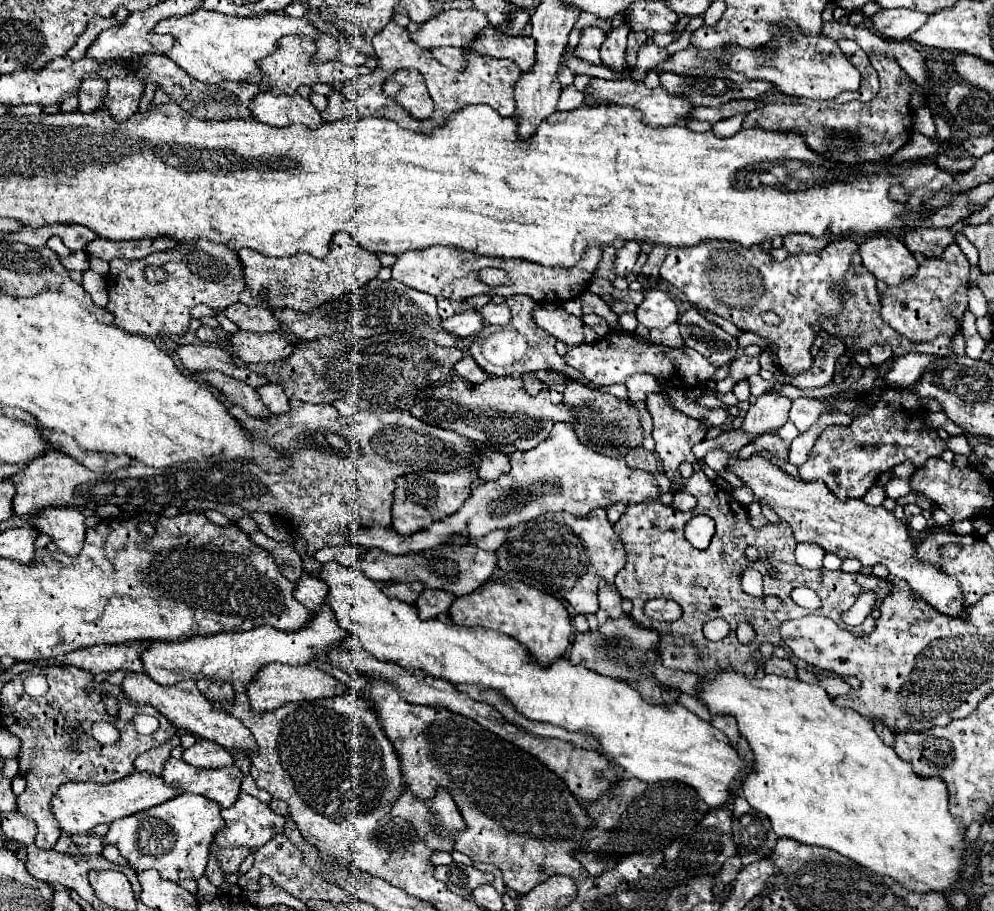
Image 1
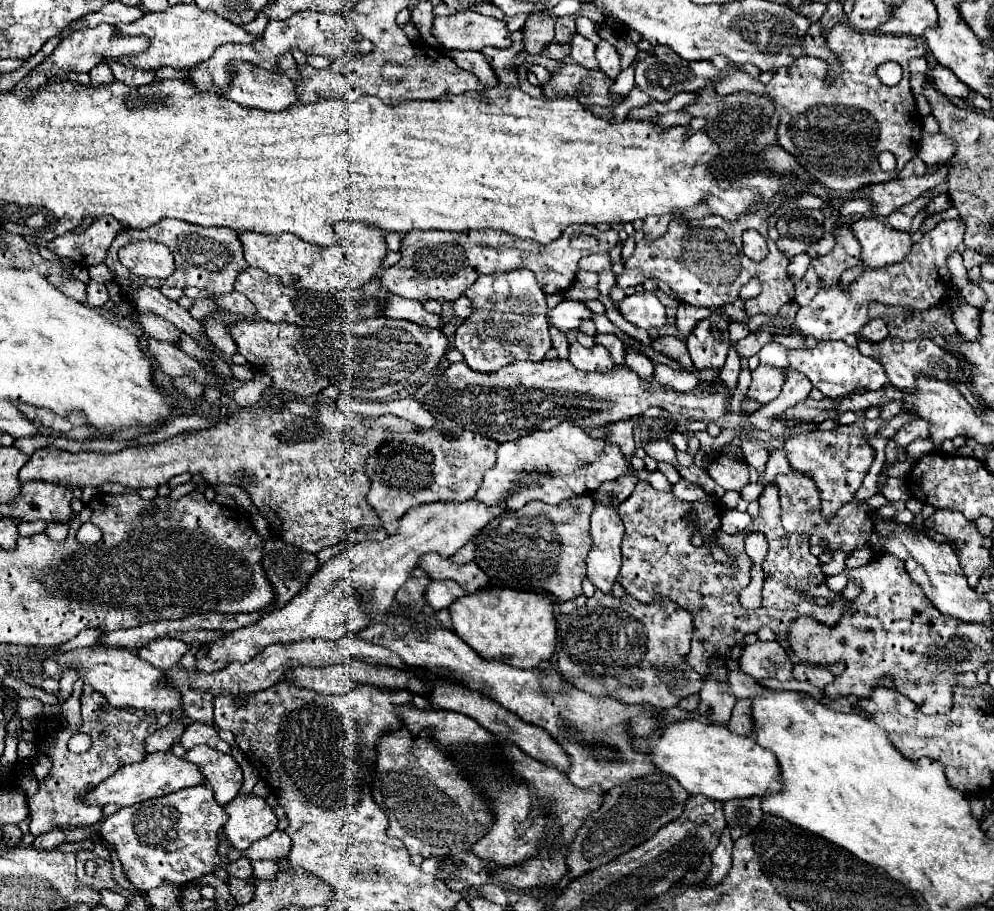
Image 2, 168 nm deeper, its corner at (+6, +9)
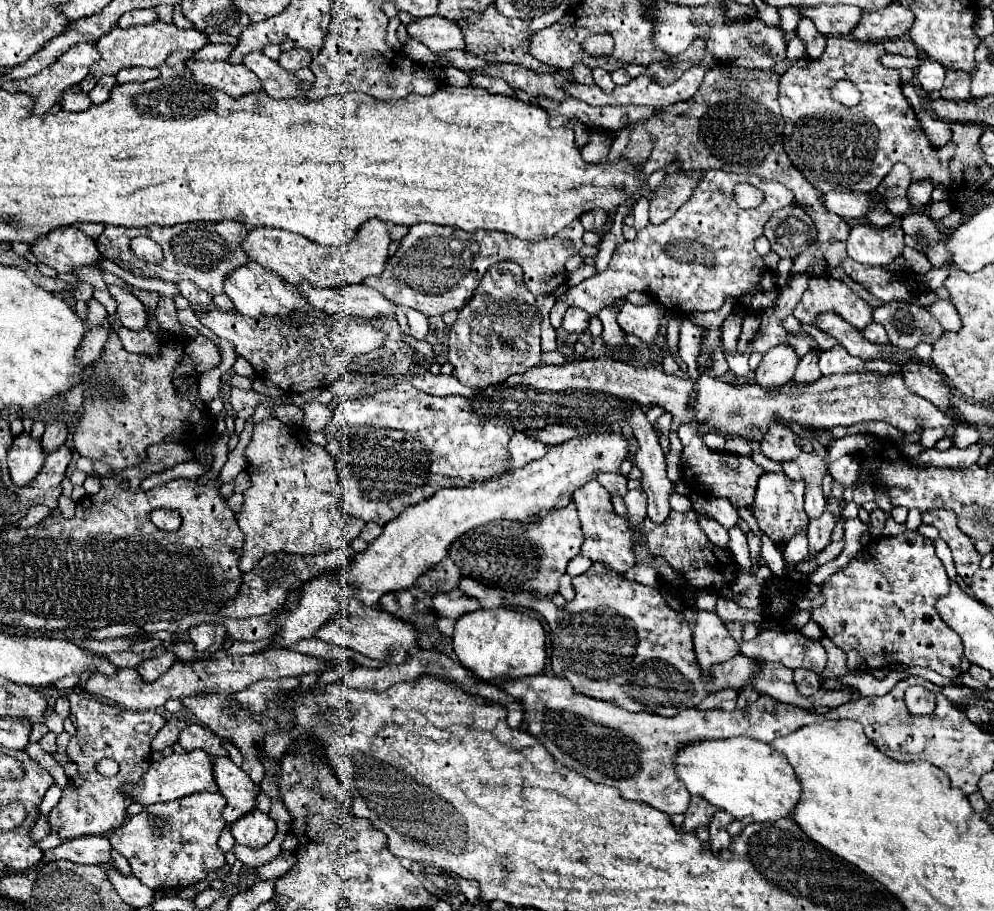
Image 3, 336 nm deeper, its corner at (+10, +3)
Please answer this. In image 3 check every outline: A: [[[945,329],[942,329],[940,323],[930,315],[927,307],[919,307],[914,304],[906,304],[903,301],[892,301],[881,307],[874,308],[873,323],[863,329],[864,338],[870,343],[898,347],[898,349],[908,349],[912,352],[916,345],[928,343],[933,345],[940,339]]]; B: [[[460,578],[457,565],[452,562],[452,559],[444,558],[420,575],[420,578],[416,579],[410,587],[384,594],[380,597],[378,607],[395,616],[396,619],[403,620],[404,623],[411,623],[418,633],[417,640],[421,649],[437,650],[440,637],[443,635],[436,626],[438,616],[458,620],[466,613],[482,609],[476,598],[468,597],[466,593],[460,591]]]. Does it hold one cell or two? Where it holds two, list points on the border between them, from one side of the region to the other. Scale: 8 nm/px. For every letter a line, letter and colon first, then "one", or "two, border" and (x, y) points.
A: two, border (873, 322), (879, 322), (885, 328), (889, 344)
B: two, border (458, 588), (439, 592), (432, 599), (433, 609), (438, 615)

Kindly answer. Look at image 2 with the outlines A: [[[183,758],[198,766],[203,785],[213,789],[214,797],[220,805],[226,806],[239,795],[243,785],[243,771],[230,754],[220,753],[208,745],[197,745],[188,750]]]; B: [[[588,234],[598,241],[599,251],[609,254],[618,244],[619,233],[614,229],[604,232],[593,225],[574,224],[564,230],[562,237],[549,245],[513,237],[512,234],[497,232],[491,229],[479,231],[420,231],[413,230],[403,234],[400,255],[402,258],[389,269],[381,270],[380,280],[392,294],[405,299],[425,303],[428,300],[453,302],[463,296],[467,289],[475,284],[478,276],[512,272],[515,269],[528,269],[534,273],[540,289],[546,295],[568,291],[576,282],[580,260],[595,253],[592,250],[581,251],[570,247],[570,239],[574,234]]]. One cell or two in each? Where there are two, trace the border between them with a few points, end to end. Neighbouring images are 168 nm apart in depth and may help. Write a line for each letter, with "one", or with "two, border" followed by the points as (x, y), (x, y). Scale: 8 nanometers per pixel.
A: one
B: one

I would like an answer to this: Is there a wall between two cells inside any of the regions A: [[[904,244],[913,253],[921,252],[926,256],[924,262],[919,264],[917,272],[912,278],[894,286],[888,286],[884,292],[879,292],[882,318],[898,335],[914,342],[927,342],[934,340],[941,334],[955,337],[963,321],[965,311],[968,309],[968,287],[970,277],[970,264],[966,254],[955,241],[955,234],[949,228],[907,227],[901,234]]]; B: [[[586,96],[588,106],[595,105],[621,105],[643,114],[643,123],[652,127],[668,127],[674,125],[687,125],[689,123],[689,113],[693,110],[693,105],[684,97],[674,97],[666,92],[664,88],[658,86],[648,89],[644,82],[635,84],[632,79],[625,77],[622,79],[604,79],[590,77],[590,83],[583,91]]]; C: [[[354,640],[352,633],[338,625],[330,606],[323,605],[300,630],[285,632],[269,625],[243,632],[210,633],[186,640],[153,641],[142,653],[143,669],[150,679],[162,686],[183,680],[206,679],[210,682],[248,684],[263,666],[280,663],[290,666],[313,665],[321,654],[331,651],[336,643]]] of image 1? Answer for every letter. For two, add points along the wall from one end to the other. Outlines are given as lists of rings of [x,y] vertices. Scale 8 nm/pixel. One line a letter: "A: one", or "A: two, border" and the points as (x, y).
A: two, border (954, 241), (937, 256), (926, 257)
B: one
C: one

